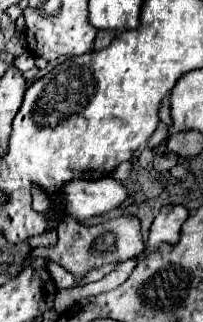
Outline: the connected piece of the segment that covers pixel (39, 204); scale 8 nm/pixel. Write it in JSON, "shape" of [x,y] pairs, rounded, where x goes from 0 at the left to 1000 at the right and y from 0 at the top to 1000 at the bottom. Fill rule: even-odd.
{"shape":[[[167,578],[167,584],[158,584],[158,646],[167,646],[177,658],[227,658],[236,640],[246,640],[236,609],[227,609],[197,584]]]}

